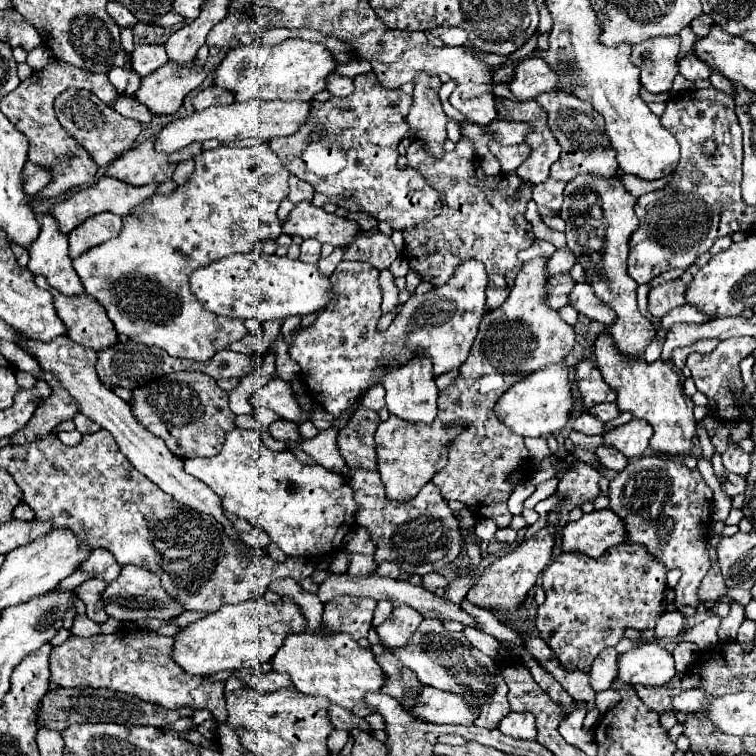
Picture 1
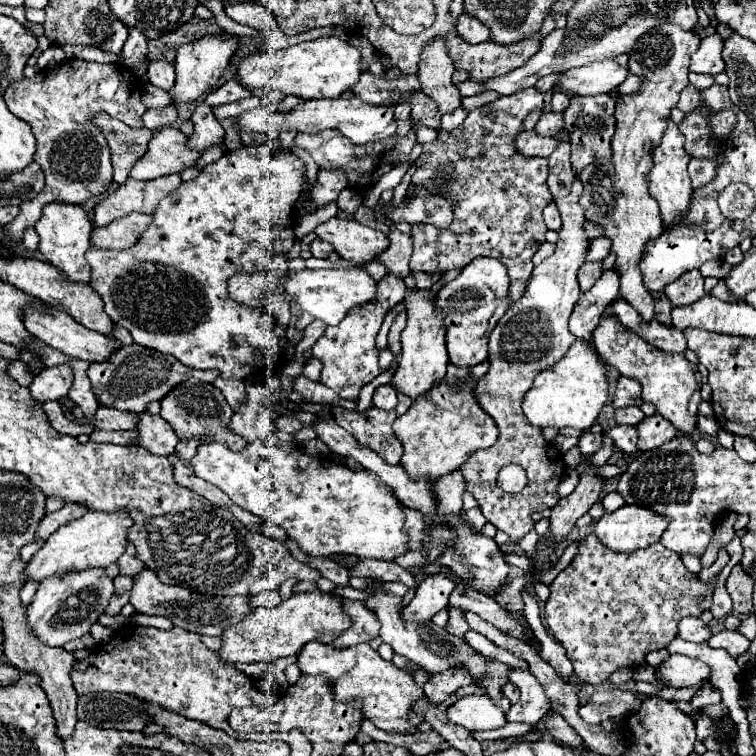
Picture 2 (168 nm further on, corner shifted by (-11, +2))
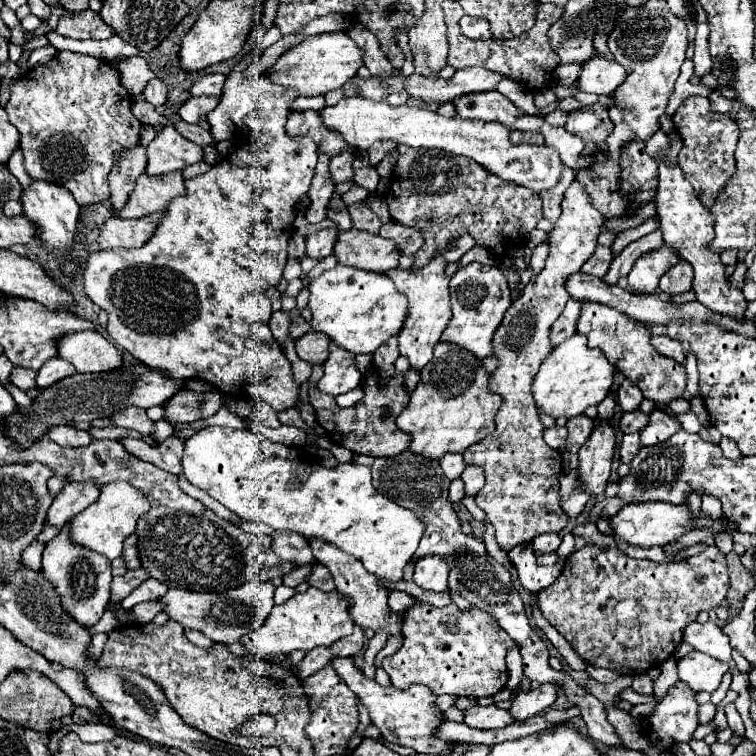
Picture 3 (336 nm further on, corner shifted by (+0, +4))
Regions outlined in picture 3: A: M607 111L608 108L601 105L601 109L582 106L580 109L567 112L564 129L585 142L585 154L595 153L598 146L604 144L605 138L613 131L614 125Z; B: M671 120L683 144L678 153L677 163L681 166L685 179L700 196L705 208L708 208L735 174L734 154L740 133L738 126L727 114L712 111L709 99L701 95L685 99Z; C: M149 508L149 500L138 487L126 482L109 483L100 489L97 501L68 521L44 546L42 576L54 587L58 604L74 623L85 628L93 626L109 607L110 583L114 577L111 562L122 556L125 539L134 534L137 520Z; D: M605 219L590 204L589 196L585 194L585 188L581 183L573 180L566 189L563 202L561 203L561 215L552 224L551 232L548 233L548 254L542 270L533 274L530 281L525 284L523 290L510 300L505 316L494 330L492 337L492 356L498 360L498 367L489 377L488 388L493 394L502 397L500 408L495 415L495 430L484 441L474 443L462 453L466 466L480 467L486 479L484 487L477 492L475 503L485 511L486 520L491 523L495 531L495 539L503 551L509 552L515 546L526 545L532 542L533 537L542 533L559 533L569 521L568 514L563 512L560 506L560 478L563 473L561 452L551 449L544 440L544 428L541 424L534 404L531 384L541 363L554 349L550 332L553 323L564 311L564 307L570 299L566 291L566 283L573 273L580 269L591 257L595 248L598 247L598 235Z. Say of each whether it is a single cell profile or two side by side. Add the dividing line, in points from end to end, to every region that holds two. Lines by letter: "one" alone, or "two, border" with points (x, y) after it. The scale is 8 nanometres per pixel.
A: one
B: one
C: two, border (68, 524), (68, 538), (73, 543), (80, 544), (91, 551), (99, 552), (111, 560)
D: one

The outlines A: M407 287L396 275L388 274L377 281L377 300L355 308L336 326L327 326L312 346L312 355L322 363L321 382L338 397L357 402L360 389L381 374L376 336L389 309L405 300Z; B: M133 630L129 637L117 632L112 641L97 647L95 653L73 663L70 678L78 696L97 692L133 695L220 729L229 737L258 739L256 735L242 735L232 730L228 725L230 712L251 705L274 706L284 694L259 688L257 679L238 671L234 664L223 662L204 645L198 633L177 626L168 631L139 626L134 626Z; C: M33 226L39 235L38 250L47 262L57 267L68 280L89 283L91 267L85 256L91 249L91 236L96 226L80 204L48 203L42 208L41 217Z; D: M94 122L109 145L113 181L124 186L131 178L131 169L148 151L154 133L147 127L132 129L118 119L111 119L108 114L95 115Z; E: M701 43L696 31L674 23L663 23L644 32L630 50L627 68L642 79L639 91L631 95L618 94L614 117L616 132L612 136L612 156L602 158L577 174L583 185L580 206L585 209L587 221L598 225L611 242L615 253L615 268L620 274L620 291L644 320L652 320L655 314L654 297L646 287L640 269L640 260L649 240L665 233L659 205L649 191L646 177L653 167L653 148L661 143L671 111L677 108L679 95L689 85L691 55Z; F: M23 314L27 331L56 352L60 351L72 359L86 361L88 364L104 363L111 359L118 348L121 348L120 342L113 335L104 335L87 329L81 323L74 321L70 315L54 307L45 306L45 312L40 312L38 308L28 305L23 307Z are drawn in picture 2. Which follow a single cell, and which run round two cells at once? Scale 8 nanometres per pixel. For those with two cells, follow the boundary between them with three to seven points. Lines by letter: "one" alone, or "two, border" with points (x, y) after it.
A: one
B: one
C: one
D: one
E: one
F: one

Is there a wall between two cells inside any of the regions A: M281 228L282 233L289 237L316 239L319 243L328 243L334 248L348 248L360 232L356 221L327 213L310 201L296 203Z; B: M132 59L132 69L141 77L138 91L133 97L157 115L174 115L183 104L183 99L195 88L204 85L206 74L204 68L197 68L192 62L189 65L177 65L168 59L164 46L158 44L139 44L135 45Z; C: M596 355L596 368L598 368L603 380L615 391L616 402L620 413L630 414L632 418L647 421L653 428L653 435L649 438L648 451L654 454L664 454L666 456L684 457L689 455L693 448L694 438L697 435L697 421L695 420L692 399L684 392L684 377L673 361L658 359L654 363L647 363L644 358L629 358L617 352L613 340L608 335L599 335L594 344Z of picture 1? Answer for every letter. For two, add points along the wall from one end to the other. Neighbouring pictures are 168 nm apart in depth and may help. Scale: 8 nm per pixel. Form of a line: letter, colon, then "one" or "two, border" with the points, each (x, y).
A: one
B: two, border (169, 59), (155, 69), (141, 78)
C: one

